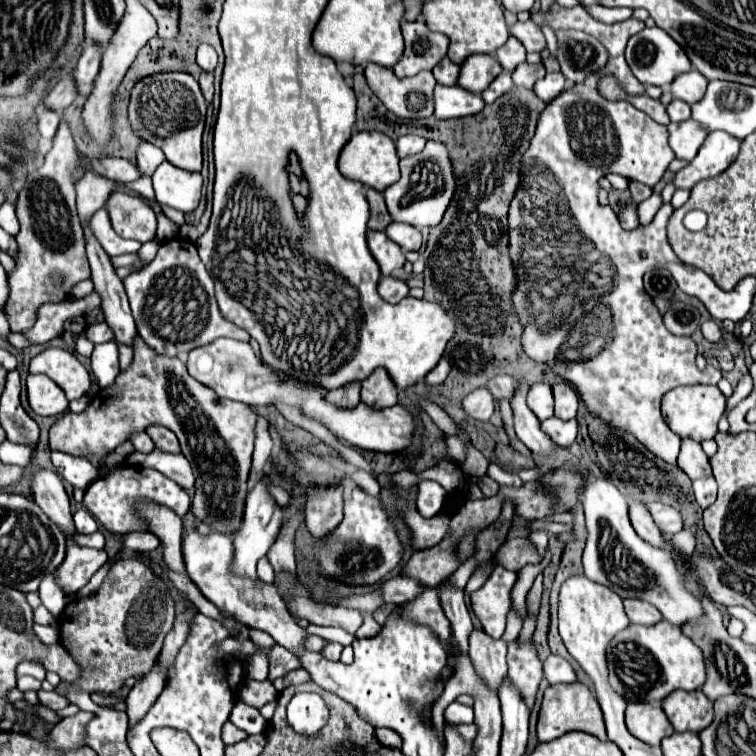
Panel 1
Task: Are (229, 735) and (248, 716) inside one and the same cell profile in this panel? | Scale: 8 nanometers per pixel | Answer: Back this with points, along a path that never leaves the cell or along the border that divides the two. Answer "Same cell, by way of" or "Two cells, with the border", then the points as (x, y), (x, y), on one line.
Two cells, with the border (229, 720), (236, 727), (238, 727), (238, 729), (245, 731), (249, 736)

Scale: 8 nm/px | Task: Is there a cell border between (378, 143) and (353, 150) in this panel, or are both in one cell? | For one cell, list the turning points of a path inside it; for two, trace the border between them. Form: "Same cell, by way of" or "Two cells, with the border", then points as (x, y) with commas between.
Same cell, by way of (365, 145)

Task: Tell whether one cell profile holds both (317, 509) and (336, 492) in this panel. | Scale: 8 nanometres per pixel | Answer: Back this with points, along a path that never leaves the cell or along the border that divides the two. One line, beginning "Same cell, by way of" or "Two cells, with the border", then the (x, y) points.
Same cell, by way of (326, 500)

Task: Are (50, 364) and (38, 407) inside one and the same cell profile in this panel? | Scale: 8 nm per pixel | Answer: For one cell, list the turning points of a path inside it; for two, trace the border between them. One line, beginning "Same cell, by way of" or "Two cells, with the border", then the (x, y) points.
Two cells, with the border (30, 374), (44, 374), (50, 377), (64, 391), (69, 402)

